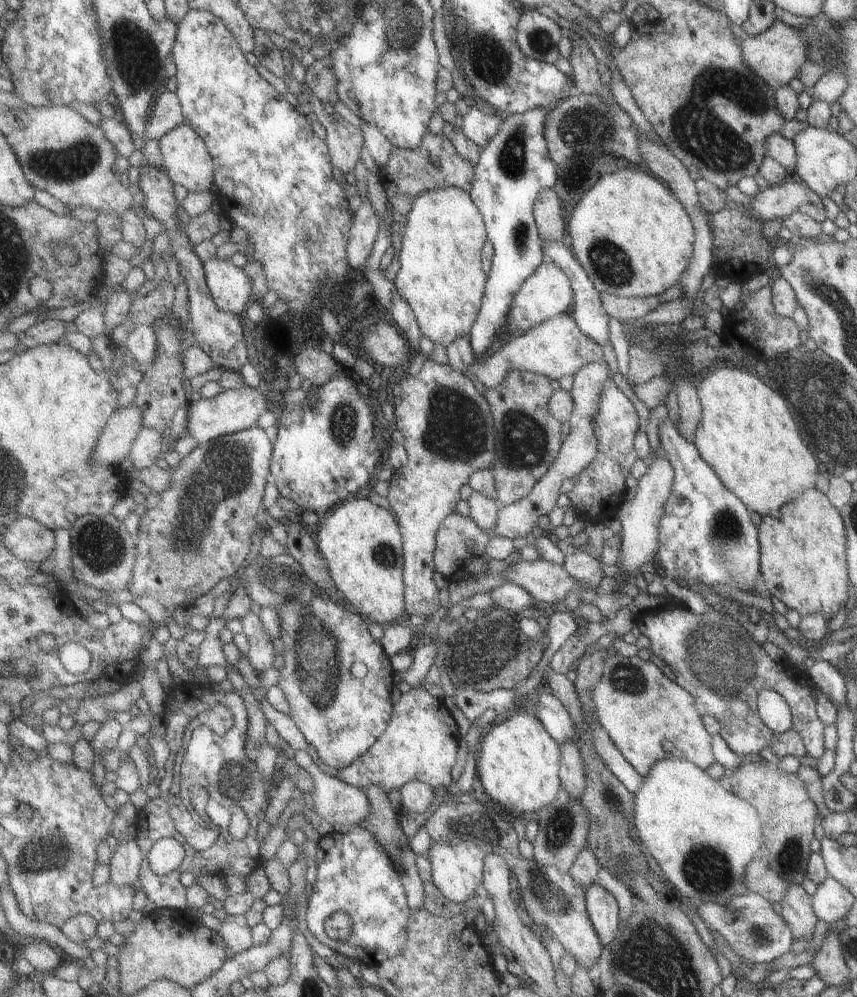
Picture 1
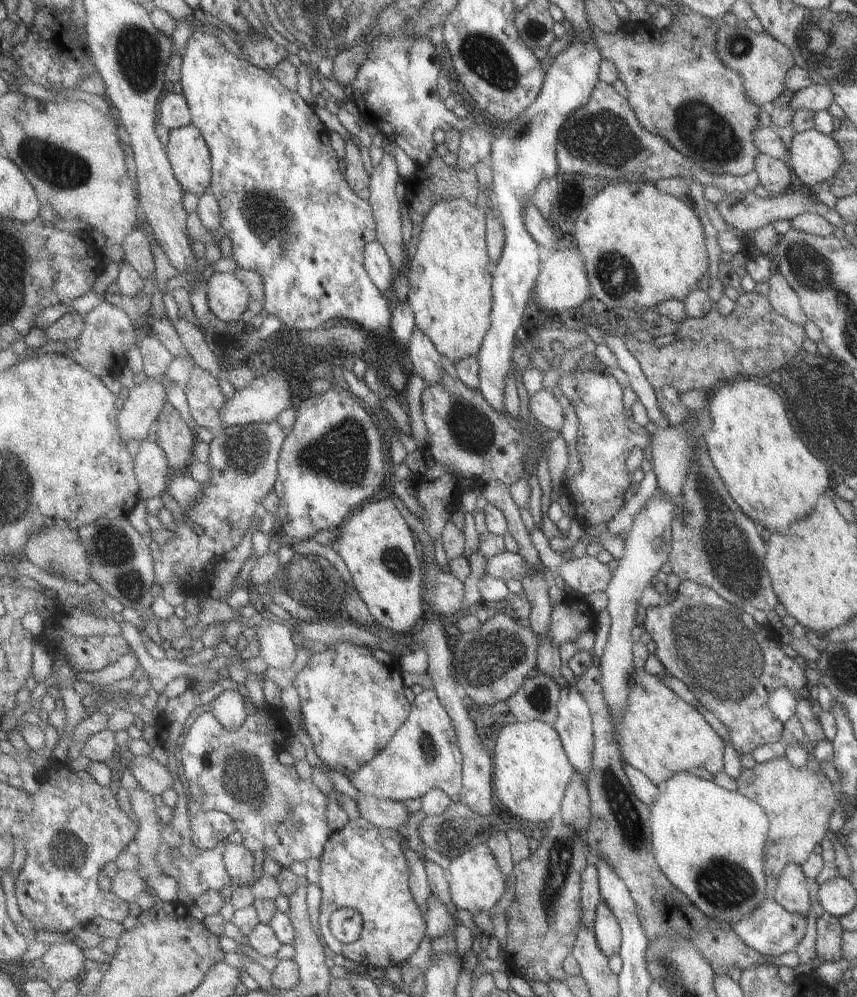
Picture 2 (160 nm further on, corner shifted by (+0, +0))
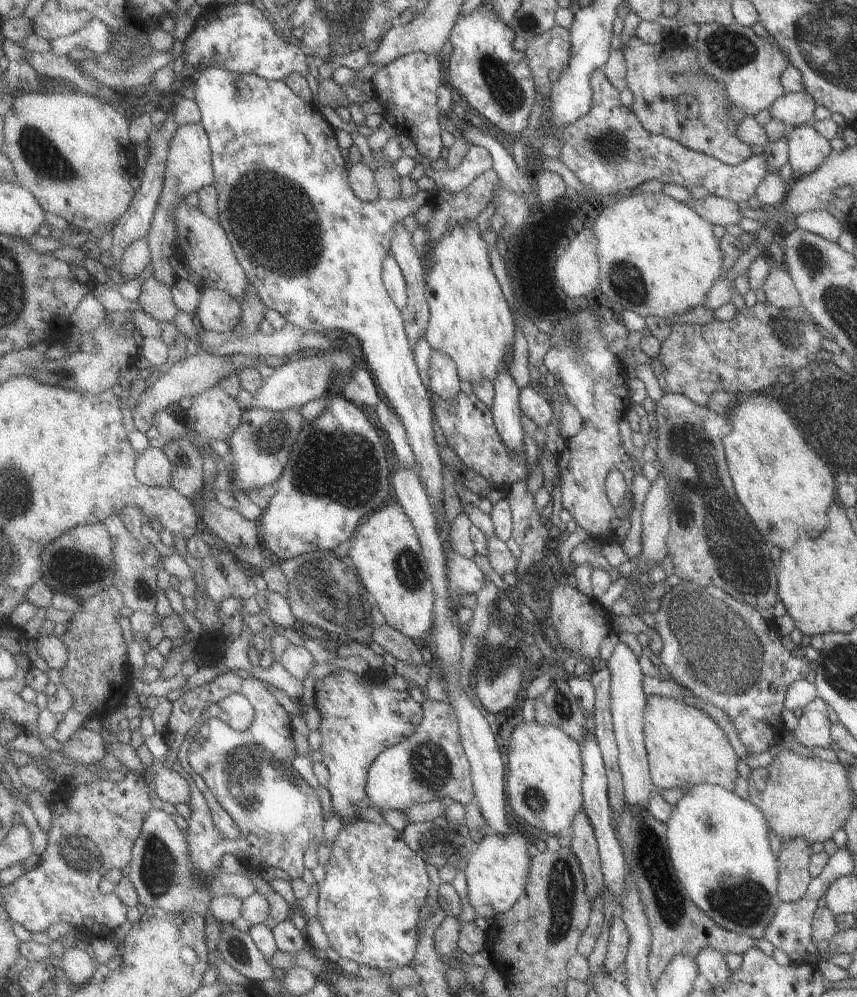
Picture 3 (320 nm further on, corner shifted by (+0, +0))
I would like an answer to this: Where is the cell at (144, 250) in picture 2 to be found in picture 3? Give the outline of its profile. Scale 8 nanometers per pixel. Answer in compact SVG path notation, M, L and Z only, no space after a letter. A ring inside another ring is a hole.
M155 274L145 278L138 303L144 312L163 323L173 323L179 312L179 308L173 302L173 296L171 296L171 286L165 282L159 282L155 278Z

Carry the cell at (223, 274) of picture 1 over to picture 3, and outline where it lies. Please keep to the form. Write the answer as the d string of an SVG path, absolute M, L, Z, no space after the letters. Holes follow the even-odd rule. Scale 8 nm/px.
M221 288L202 290L197 314L201 325L208 331L232 332L241 323L242 303Z

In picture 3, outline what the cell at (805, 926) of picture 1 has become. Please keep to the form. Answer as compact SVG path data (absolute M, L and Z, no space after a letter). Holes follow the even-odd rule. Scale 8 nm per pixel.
M803 838L785 840L778 845L777 898L781 903L801 899L811 878L808 873L809 844Z

